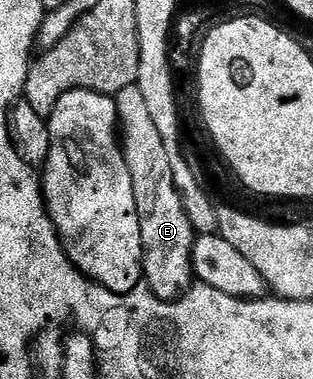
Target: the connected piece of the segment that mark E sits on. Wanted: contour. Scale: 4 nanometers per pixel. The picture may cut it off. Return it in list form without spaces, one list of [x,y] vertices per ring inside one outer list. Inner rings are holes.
[[[140,87],[122,88],[114,95],[116,116],[122,127],[122,145],[126,168],[130,168],[130,180],[134,184],[134,200],[138,220],[142,228],[144,245],[143,281],[163,302],[175,302],[182,294],[188,293],[194,282],[192,272],[192,246],[198,237],[192,228],[188,210],[174,184],[170,172],[170,156],[166,156],[166,144],[146,108]]]

